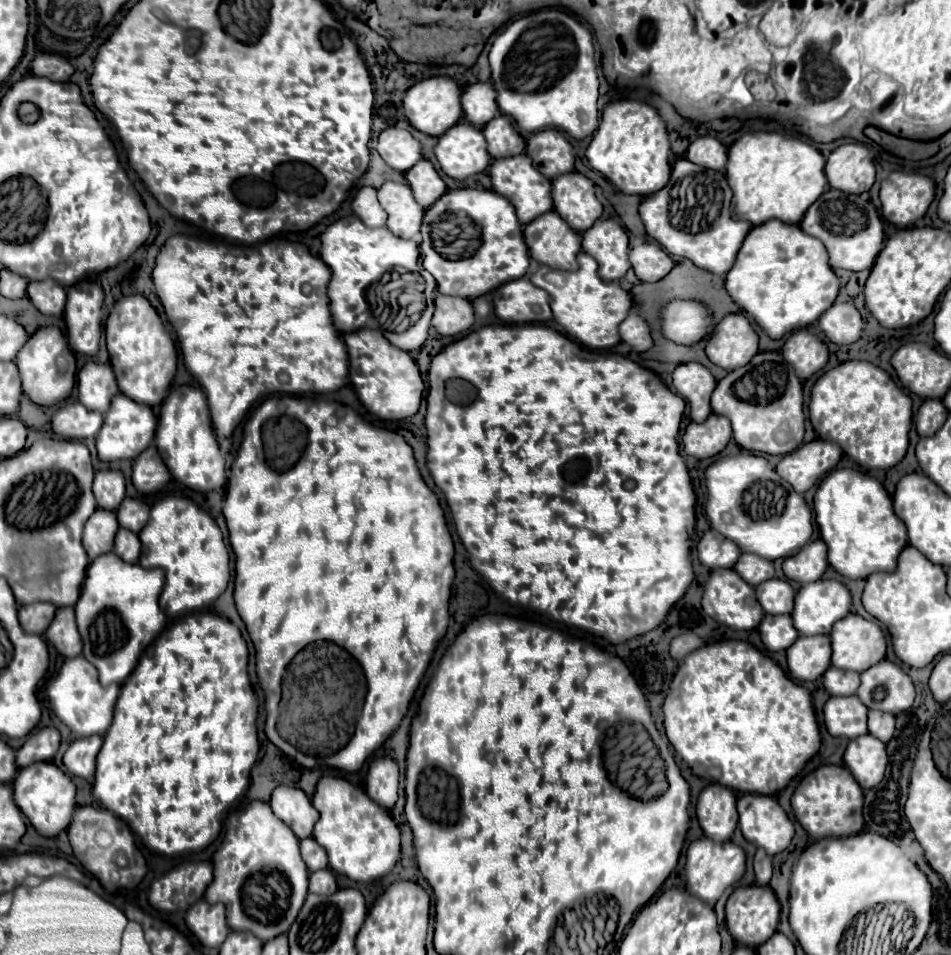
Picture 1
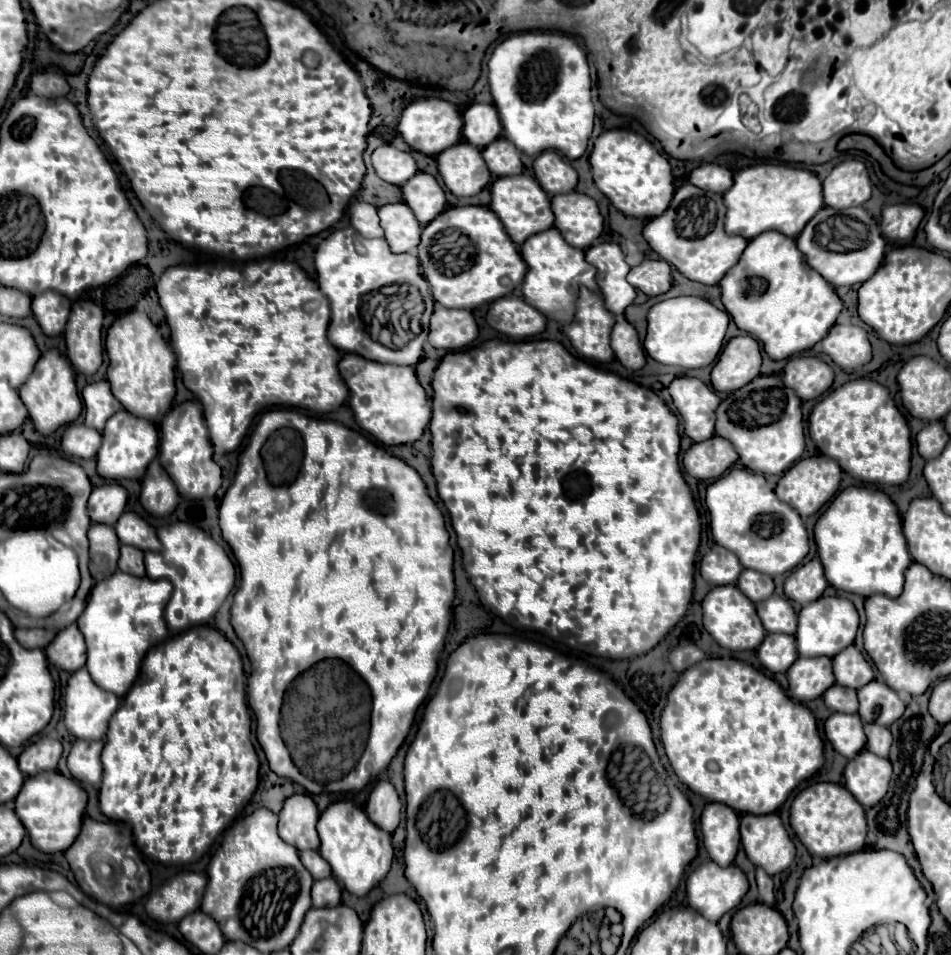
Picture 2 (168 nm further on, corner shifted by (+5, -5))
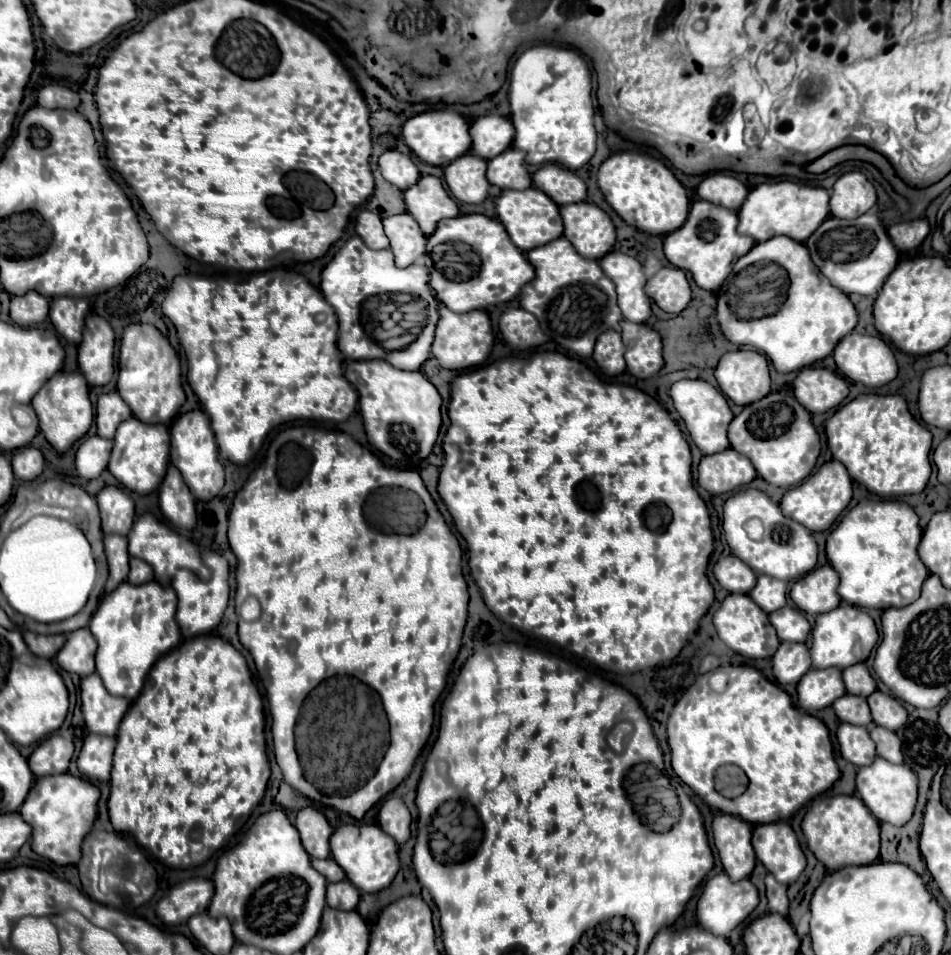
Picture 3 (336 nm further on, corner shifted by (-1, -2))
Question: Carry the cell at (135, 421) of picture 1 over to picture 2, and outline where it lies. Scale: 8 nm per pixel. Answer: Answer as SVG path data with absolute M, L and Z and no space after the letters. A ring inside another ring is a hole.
M119 410L115 412L103 430L103 444L97 452L97 472L103 478L131 478L141 480L147 464L157 456L159 448L159 432L157 426L145 418L133 416L131 412Z

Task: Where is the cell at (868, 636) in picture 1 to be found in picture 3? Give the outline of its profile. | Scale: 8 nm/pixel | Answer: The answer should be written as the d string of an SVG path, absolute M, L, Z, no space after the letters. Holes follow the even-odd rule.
M863 663L853 665L853 667L847 667L847 669L843 671L843 679L845 679L845 685L847 685L847 693L849 693L849 695L867 697L867 695L871 695L873 691L877 691L875 679L871 677L869 669L867 669Z

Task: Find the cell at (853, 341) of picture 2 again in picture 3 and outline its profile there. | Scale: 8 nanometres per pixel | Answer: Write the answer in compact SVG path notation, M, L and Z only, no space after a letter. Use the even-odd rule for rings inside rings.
M857 331L839 341L833 359L847 379L863 383L865 387L887 385L899 373L893 351L879 337Z

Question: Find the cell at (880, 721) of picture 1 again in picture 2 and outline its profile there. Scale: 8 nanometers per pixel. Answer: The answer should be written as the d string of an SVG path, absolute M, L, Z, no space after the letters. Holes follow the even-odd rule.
M865 724L865 734L867 734L867 750L877 756L887 758L891 742L893 742L889 728L879 726L879 724Z

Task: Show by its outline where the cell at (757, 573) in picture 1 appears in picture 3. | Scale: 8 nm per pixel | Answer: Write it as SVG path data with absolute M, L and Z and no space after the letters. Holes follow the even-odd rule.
M759 575L755 589L749 593L749 597L765 611L773 613L775 609L783 609L787 605L787 583L775 577Z

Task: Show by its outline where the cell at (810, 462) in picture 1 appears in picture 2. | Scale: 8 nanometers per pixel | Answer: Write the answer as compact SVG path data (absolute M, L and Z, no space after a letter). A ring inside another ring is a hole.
M811 456L811 458L803 458L797 464L793 464L777 482L777 498L787 502L789 506L793 506L803 518L815 514L823 504L827 504L841 482L841 468L839 464L829 458L829 456Z

